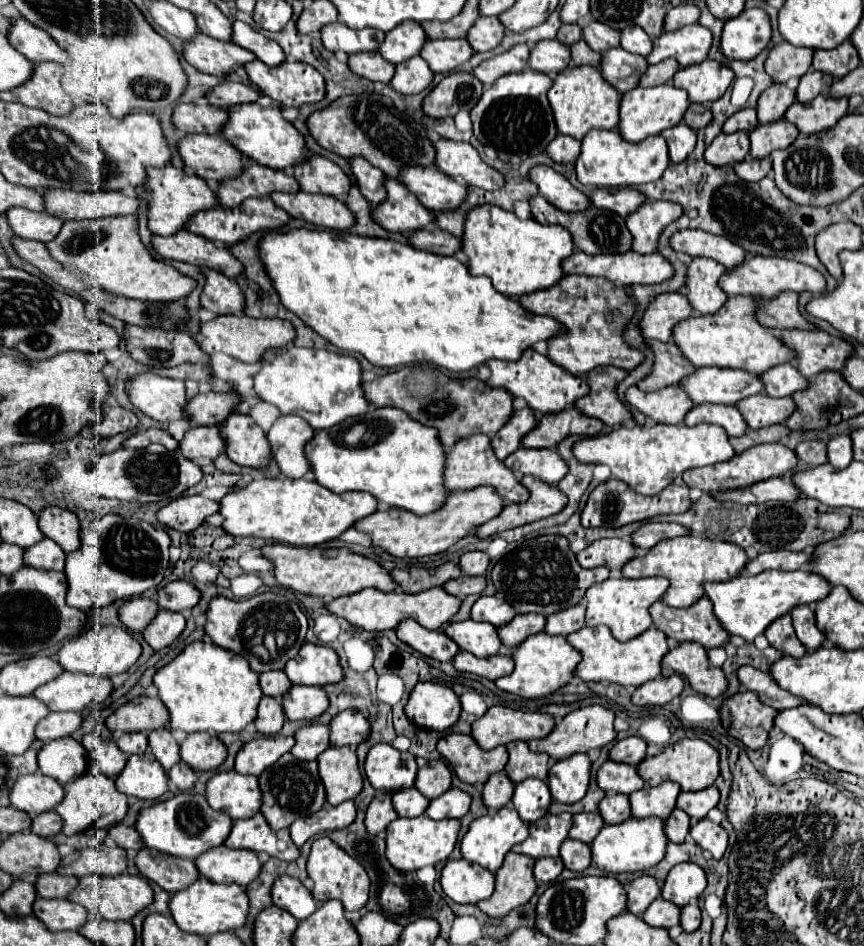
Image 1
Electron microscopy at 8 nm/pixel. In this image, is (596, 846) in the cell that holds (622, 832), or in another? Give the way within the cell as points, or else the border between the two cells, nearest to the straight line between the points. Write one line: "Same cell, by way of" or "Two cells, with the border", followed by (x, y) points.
Same cell, by way of (616, 848)

